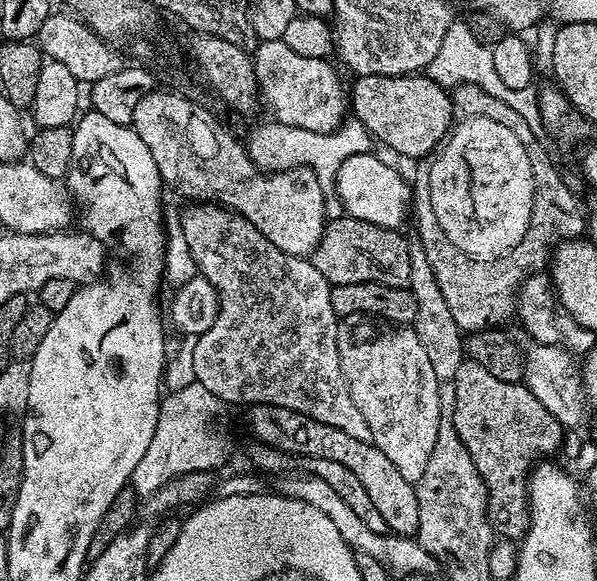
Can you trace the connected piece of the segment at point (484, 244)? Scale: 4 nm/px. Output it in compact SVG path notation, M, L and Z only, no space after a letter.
M465 116L465 120L460 126L453 128L447 134L446 142L441 148L442 153L437 157L436 162L428 169L428 203L429 210L435 212L435 218L438 219L439 226L446 233L446 236L460 252L466 255L478 255L479 259L490 260L507 255L512 247L516 247L522 240L522 235L526 234L526 229L530 224L531 207L534 203L534 175L530 175L530 149L519 142L514 131L504 127L501 123L494 122L490 118Z

